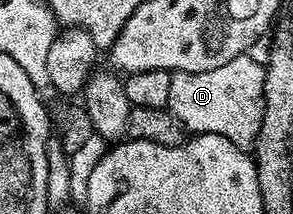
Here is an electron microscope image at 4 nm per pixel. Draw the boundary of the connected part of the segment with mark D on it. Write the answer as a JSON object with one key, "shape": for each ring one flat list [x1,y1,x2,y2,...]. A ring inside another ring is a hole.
{"shape":[[247,53,206,72,171,74,168,111,174,113,191,134,217,133,232,144,251,146,260,132,265,115,265,67,261,60]]}

